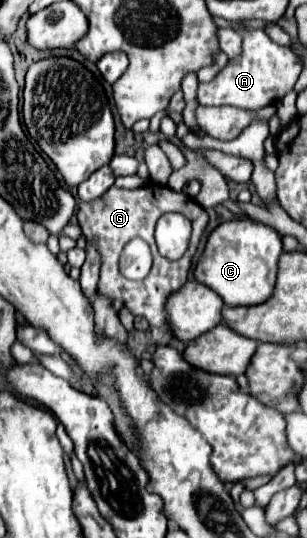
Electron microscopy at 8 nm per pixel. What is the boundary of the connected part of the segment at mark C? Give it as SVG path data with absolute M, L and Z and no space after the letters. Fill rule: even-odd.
M248 218L222 222L208 236L206 248L194 268L194 278L214 290L226 306L260 304L266 302L274 290L280 254L282 236L274 228Z

